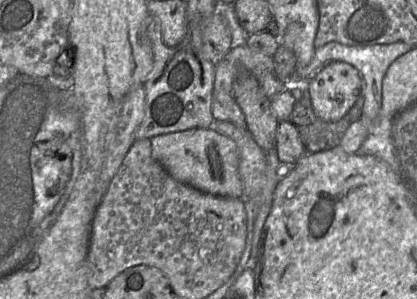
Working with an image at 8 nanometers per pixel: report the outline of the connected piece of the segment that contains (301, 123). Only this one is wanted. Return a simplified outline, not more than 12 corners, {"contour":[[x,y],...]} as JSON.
{"contour":[[306,84],[290,121],[309,153],[338,145],[361,118],[363,96],[340,120],[314,112]]}

